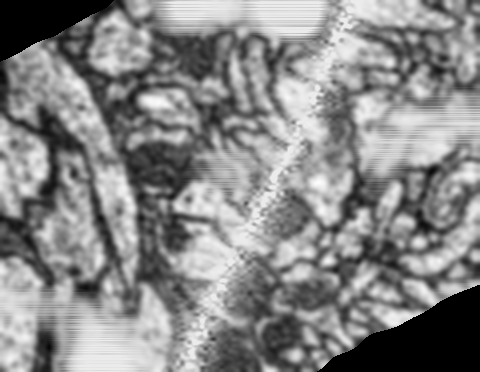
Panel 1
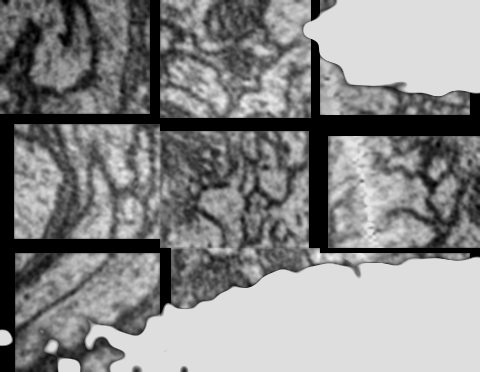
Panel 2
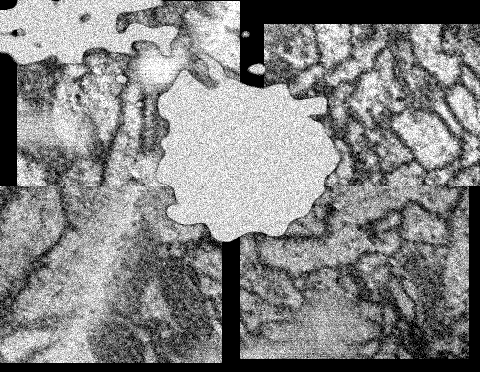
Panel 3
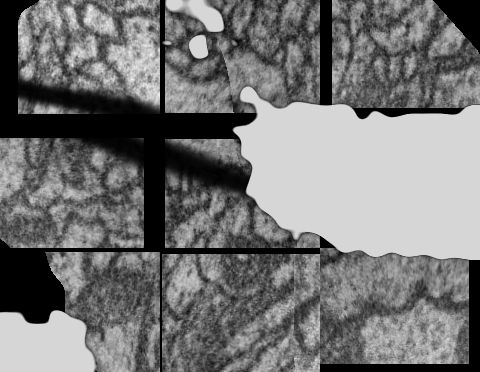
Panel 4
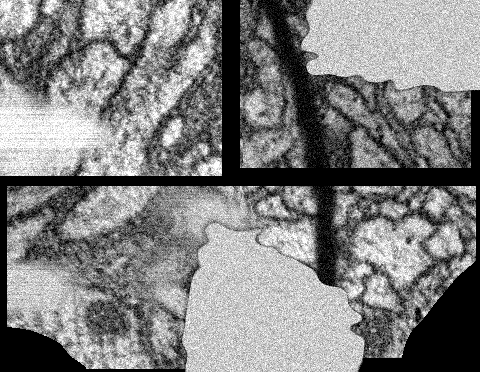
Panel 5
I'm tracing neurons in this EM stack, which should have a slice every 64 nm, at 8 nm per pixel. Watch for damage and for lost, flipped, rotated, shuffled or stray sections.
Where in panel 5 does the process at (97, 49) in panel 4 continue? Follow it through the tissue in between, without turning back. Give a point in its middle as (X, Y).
(435, 204)

